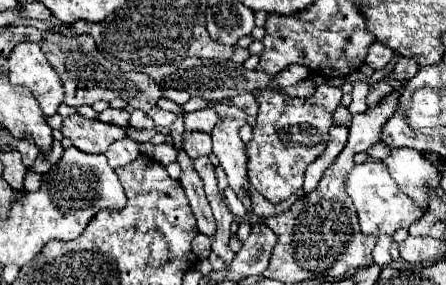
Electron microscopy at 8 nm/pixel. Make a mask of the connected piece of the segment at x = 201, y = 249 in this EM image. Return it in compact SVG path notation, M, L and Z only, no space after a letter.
M199 234L199 236L193 240L193 252L195 252L199 258L207 258L207 256L211 254L211 240L213 240L213 236Z

